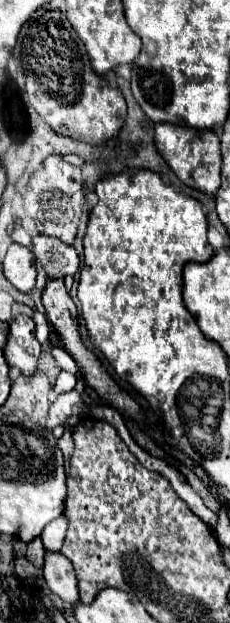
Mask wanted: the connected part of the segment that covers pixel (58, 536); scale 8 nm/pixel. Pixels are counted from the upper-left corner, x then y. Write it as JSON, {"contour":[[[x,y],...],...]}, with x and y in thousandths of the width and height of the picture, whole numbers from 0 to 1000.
{"contour":[[[278,825],[278,828],[252,828],[243,835],[226,835],[226,838],[183,851],[183,860],[174,860],[174,864],[183,864],[183,870],[191,870],[191,880],[200,880],[200,883],[261,883],[287,854],[296,854],[296,831],[287,831],[287,825]]]}

